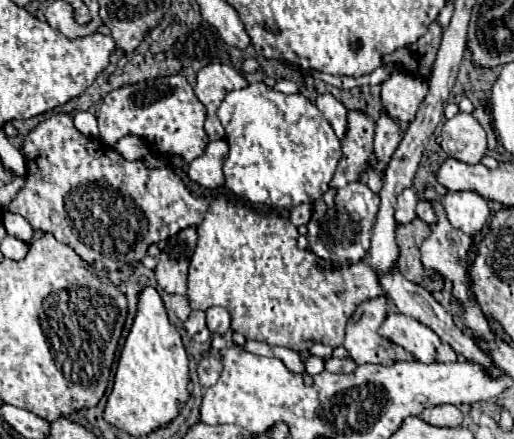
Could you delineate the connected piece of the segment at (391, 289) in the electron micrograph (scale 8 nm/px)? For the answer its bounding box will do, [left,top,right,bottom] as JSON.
[378,267,492,365]

